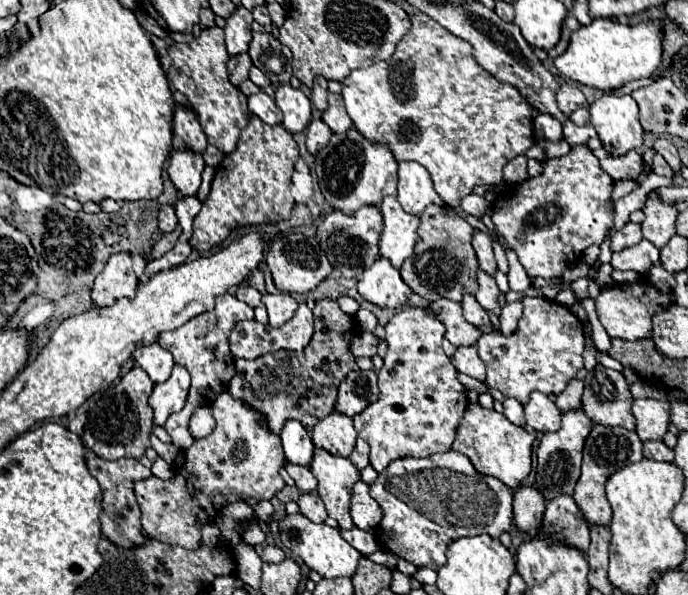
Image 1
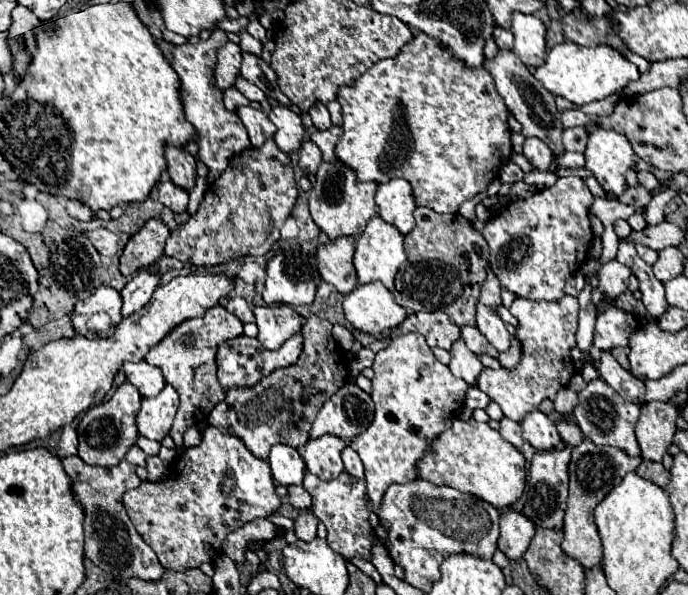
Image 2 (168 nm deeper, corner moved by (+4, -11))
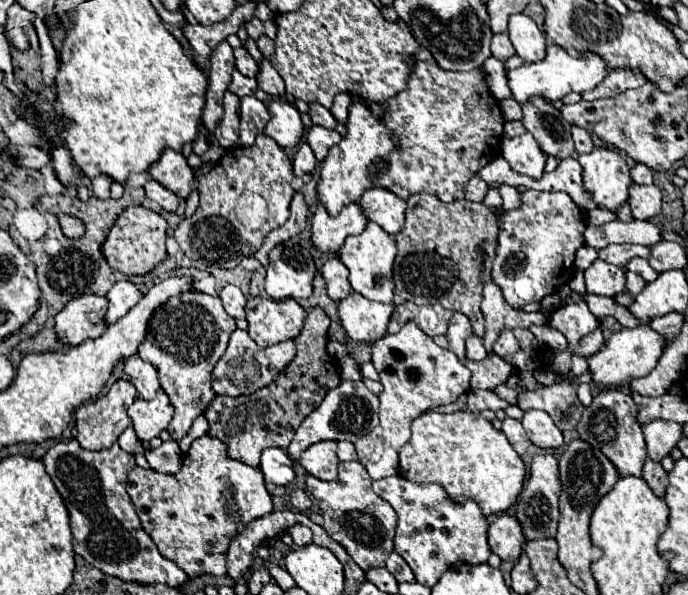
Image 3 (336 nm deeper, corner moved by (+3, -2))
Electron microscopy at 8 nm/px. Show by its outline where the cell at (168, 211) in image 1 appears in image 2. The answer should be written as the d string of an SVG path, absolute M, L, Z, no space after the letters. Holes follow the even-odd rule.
M159 217L149 219L141 231L135 233L125 245L125 251L121 255L121 273L131 275L139 271L137 267L151 267L163 255L167 237L167 225Z

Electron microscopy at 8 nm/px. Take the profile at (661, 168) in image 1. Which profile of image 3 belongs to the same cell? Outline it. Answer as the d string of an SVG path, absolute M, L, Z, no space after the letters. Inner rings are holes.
M636 164L630 170L630 176L632 176L632 182L634 184L652 184L652 170L648 170L648 166Z

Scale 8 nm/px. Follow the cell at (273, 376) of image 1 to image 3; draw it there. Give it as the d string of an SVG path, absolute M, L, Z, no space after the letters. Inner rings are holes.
M312 308L308 312L308 318L304 322L304 330L302 334L294 340L298 354L296 358L286 366L286 370L280 374L280 378L276 378L276 382L272 382L272 386L266 386L264 390L258 390L256 394L250 396L216 396L214 402L210 404L210 408L204 412L210 430L208 436L218 438L224 446L226 446L226 454L228 458L240 460L252 468L260 466L260 452L264 448L270 446L278 446L278 448L286 448L288 442L292 442L292 434L296 432L296 428L300 426L300 422L312 412L316 410L316 406L320 406L320 402L324 400L326 392L336 388L340 384L340 376L338 376L338 362L326 352L326 340L328 340L328 328L330 328L330 318L322 308Z

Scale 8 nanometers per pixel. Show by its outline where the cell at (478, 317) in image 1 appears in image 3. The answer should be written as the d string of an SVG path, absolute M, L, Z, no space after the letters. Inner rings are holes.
M470 336L470 338L466 340L466 358L468 358L468 360L484 360L484 358L486 358L486 350L484 350L482 338Z

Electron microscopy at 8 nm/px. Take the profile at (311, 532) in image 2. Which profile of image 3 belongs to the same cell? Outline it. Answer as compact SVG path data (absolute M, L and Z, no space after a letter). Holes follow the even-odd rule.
M300 524L292 526L292 528L288 530L288 534L292 536L292 540L294 540L296 546L308 546L308 544L312 542L312 532L310 532L310 528L300 526Z

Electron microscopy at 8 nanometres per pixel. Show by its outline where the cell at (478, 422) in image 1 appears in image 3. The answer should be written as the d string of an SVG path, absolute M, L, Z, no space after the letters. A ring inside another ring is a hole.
M426 412L412 422L410 440L398 450L400 460L400 476L412 480L416 484L440 484L452 502L474 500L484 516L494 516L506 512L522 492L524 484L524 462L508 442L502 430L496 430L486 418L474 412Z

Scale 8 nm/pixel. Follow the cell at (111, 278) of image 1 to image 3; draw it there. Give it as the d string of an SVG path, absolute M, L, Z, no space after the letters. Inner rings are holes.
M80 296L68 302L54 318L54 330L58 336L58 342L64 348L78 346L88 338L98 338L104 330L106 324L92 324L88 320L88 314L94 310L100 316L104 316L104 310L108 308L108 300L104 296Z

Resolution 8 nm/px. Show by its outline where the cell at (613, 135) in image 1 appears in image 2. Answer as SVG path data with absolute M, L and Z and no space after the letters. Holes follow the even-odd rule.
M595 127L589 133L589 143L585 149L587 169L597 177L603 189L621 195L627 189L625 171L633 165L635 153L629 139L605 127Z

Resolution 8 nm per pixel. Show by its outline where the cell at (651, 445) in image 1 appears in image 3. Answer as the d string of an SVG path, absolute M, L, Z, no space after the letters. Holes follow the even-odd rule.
M650 458L646 460L644 464L644 474L642 478L646 480L646 484L650 486L650 490L658 496L658 498L664 498L664 492L666 492L666 486L668 486L668 474L664 472L664 468L658 464L658 462L652 462Z

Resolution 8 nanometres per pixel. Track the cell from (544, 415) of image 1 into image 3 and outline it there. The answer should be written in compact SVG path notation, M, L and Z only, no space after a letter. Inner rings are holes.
M528 410L522 418L522 426L532 444L540 448L560 448L564 444L562 432L544 410Z

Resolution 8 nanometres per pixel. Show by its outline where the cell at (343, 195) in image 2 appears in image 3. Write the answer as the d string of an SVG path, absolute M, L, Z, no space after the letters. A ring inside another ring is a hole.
M318 204L312 216L312 244L322 254L336 254L350 234L360 234L368 220L360 214L358 204L348 204L338 216L330 216L324 206Z

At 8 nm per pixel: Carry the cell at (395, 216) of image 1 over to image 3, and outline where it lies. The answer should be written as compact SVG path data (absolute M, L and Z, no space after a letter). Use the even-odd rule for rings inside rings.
M370 222L362 234L358 236L348 236L338 250L340 262L348 268L348 282L354 292L362 294L368 300L376 300L382 304L392 304L394 302L394 280L392 280L392 264L396 256L396 242L392 236L384 234L380 226Z

